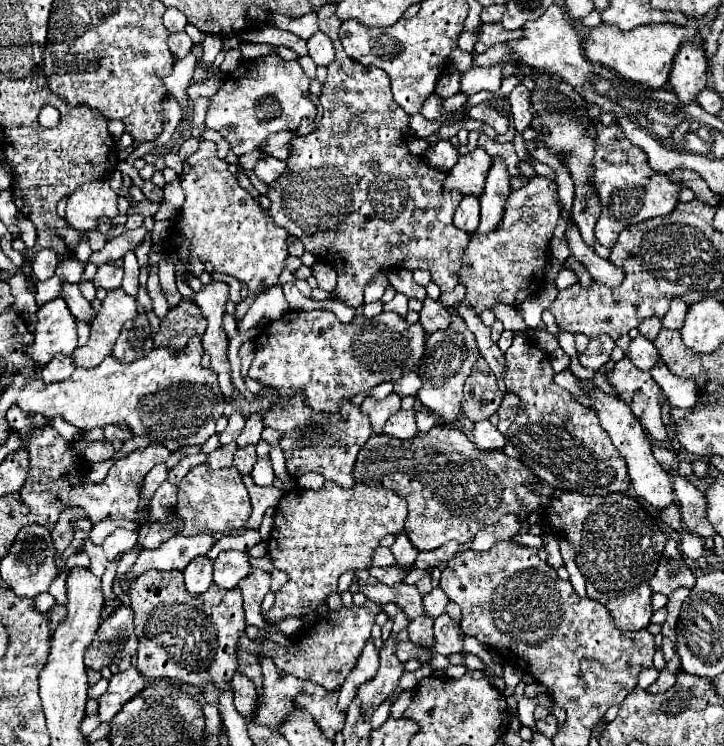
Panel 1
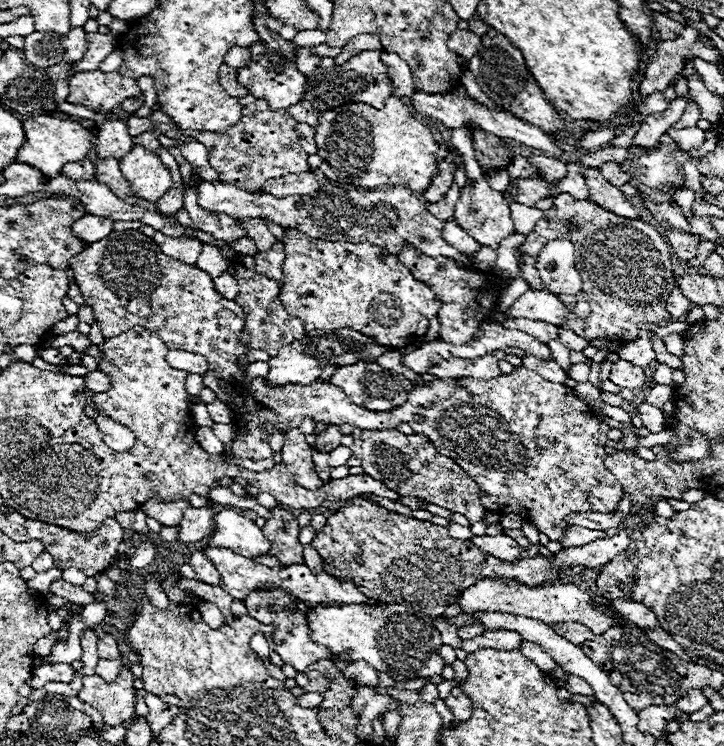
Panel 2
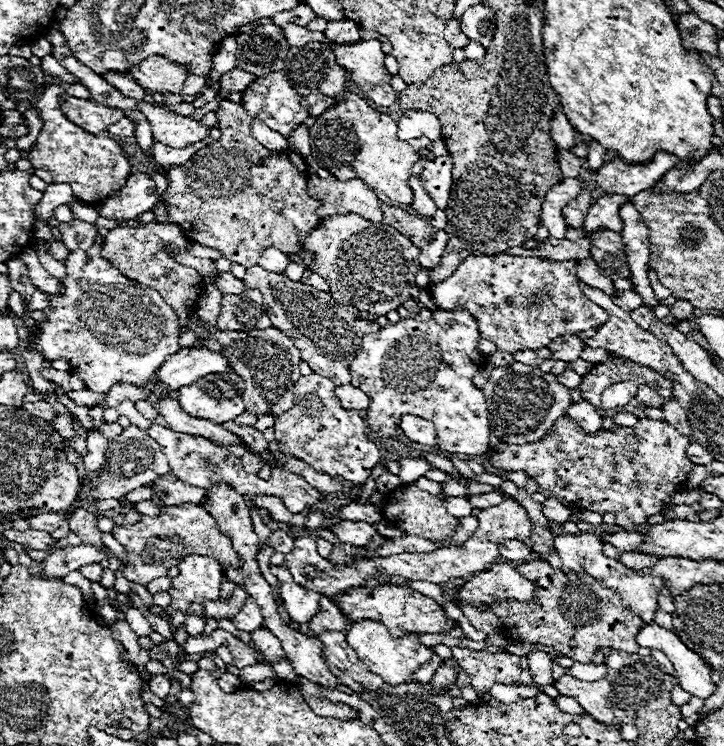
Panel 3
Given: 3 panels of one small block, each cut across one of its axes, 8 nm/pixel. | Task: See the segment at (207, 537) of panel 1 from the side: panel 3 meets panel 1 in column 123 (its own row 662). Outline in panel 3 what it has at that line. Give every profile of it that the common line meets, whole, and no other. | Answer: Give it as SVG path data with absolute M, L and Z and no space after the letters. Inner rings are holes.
M574 662L572 668L568 670L570 676L578 678L578 680L586 680L586 682L596 682L596 680L602 680L608 676L608 666L606 664L580 664L580 662Z

